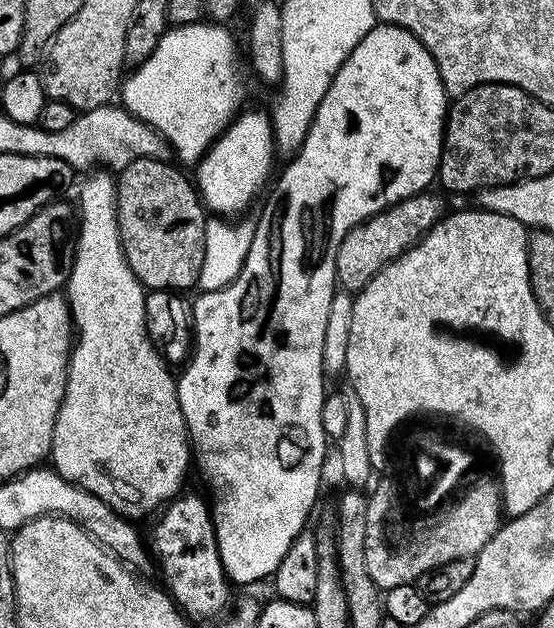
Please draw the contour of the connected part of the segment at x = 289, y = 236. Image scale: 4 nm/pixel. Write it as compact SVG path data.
M380 22L374 23L373 29L367 34L363 34L361 41L356 44L351 50L351 54L347 54L347 58L343 62L343 66L339 66L339 70L335 74L335 78L331 82L331 86L327 86L327 94L323 94L323 102L319 102L319 106L315 110L315 118L311 122L311 126L307 130L307 138L301 147L297 149L293 160L285 169L280 172L276 177L275 183L272 185L273 193L269 196L269 201L265 204L265 209L261 212L261 217L256 217L255 227L253 230L253 237L251 238L251 250L247 250L247 258L243 262L243 266L239 270L239 274L234 280L231 281L226 288L220 288L214 292L201 292L198 295L197 301L192 301L191 315L193 318L193 347L191 355L187 363L180 369L179 375L176 377L177 382L177 397L179 398L179 406L183 410L183 418L185 425L189 431L189 443L191 445L191 456L197 464L201 467L201 472L205 475L205 480L209 483L209 488L213 491L214 500L211 500L211 511L213 513L213 525L215 526L215 538L219 546L219 558L225 567L225 575L229 577L234 585L237 584L253 584L256 580L268 581L272 577L273 572L279 566L279 562L283 562L283 554L287 554L287 550L291 550L291 542L295 542L295 538L300 532L306 531L309 520L309 511L313 508L313 503L317 500L317 491L321 488L321 467L325 464L325 444L327 445L327 437L323 430L323 422L321 421L321 411L323 410L323 402L327 395L327 377L323 370L323 340L324 334L327 329L327 318L331 311L331 302L334 293L338 291L339 285L337 282L337 271L335 270L335 254L339 250L339 242L343 242L343 238L347 238L347 234L351 231L356 224L362 224L364 220L372 218L376 212L382 212L384 208L390 208L395 202L399 202L408 196L414 196L417 192L426 191L430 187L429 184L434 183L435 177L439 172L439 165L441 162L441 141L445 138L445 117L447 115L447 93L443 82L439 78L439 70L435 66L435 62L431 58L431 54L419 42L419 38L415 38L415 34L411 34L406 28L400 28L394 24L383 24Z

